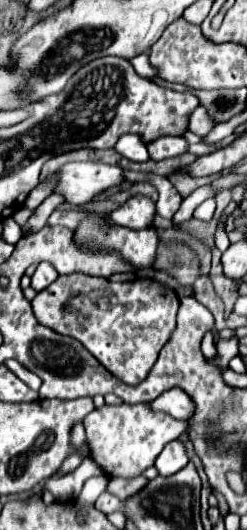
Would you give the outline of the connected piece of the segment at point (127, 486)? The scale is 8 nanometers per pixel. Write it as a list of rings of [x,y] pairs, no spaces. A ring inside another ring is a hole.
[[[137,476],[137,478],[109,478],[109,484],[107,484],[107,492],[115,494],[119,500],[129,500],[131,496],[137,494],[137,490],[143,490],[143,486],[149,484],[149,480],[145,476]]]

